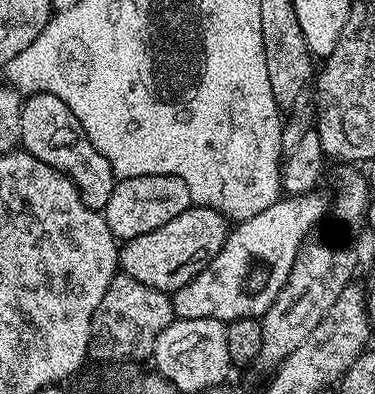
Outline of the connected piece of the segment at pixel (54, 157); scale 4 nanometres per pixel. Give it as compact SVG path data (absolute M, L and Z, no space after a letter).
M45 92L31 93L21 103L20 109L22 110L20 143L23 151L68 177L78 190L85 206L103 210L106 202L110 202L110 194L117 179L110 170L110 162L106 162L106 158L102 158L98 150L94 150L90 138L86 138L86 130L82 130L82 122L74 118L74 110L70 110L70 106L62 102L62 98L54 98L54 94Z

